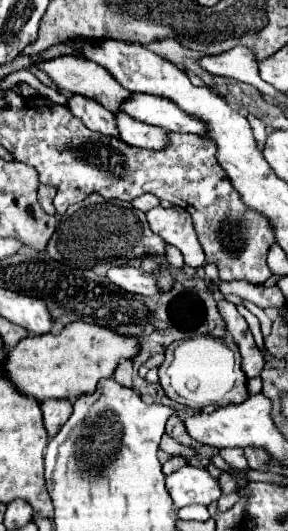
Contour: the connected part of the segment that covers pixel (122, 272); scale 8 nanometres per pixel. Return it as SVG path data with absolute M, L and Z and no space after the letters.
M112 266L106 272L106 276L110 282L114 282L116 286L120 286L122 290L126 290L130 294L152 296L158 292L156 278L152 274L138 270L138 268L132 268L132 266Z

